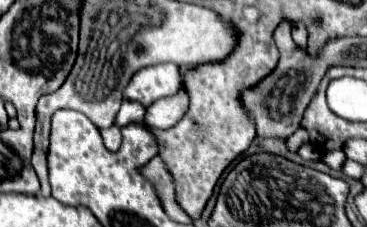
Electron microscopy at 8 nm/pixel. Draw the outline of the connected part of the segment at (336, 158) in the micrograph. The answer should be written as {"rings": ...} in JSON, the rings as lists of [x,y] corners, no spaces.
{"rings":[[[336,149],[336,151],[328,151],[328,153],[322,153],[322,161],[334,169],[334,171],[342,171],[344,167],[344,161],[346,161],[346,155],[342,149]]]}

